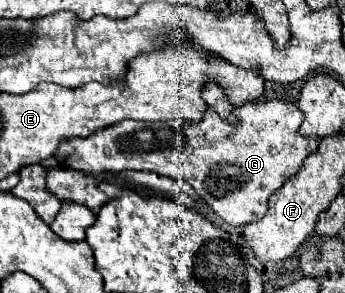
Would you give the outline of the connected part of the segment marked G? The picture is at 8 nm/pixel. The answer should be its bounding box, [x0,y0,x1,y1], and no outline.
[60,99,318,227]

